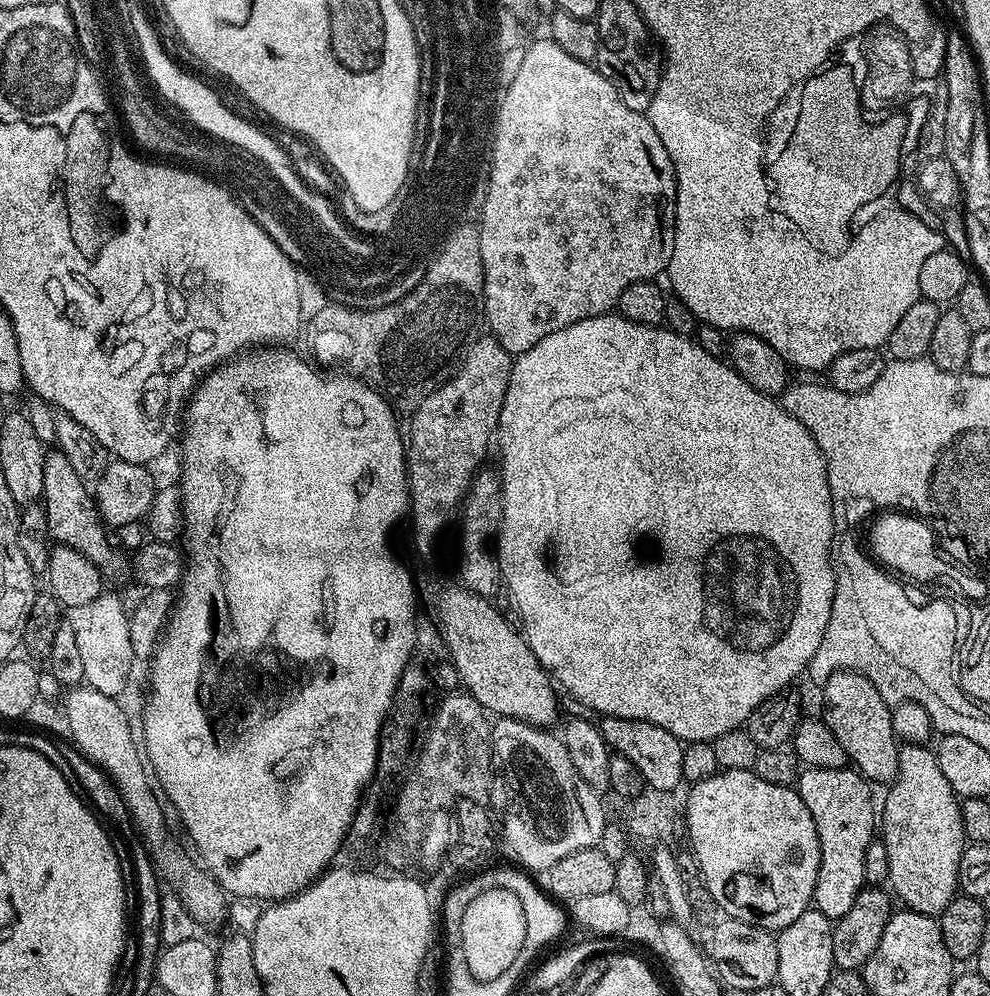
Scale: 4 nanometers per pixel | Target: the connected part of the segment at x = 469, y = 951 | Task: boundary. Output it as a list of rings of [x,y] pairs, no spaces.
[[[486,890],[466,906],[466,914],[462,914],[462,950],[476,980],[493,980],[498,974],[506,974],[522,950],[522,942],[526,942],[524,903],[510,890]]]

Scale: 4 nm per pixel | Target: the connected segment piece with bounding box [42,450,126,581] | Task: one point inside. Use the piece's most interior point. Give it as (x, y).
(70, 508)

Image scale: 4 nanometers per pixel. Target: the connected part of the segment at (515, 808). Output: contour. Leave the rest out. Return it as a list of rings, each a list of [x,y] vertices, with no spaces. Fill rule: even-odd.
[[[499,717],[492,727],[495,783],[490,791],[488,804],[491,811],[494,810],[498,816],[502,828],[500,834],[510,840],[514,850],[530,866],[536,868],[552,864],[554,858],[566,858],[574,850],[597,847],[608,820],[604,816],[603,799],[576,771],[561,737],[550,733],[547,729],[508,717]]]

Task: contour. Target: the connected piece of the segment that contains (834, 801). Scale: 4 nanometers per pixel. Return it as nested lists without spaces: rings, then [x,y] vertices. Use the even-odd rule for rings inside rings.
[[[852,766],[834,770],[805,767],[794,787],[802,802],[806,802],[806,810],[810,810],[810,818],[814,818],[814,826],[818,830],[820,865],[812,895],[814,906],[835,922],[846,914],[846,910],[850,910],[850,906],[854,906],[858,894],[866,886],[866,850],[874,841],[878,828],[878,808],[872,805],[874,788]]]

